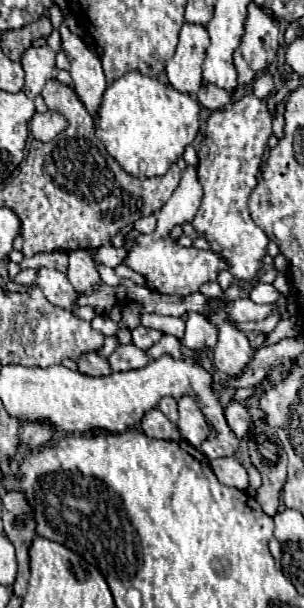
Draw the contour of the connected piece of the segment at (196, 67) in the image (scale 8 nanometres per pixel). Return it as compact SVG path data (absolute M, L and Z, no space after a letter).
M184 23L176 55L166 63L166 75L174 89L196 95L202 85L202 61L210 37L202 25Z

